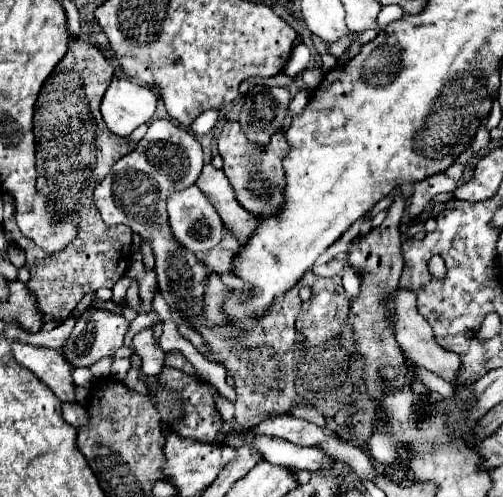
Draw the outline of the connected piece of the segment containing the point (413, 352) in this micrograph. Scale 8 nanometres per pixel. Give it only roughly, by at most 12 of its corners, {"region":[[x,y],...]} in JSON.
{"region":[[396,289],[396,339],[408,361],[450,381],[460,357],[436,345],[416,295]]}

